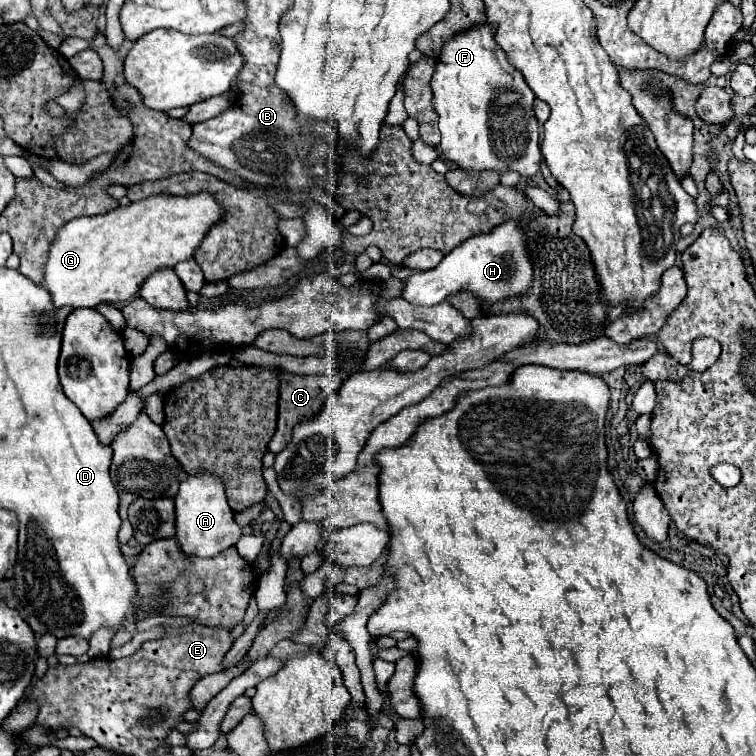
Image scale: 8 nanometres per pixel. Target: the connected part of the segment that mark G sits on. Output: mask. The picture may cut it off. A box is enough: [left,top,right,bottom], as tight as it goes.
[44,192,224,308]

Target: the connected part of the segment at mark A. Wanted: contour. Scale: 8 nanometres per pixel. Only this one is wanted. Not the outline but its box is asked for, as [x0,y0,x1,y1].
[174,474,242,558]

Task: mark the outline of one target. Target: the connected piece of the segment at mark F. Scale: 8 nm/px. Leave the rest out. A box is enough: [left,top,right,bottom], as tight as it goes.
[432,22,542,178]

